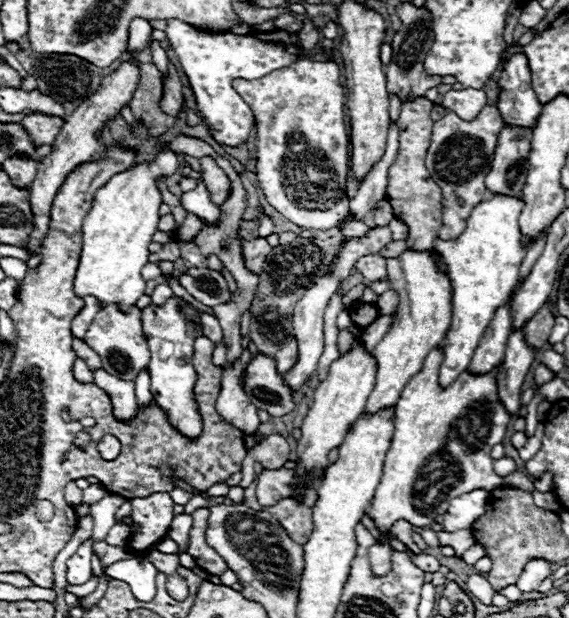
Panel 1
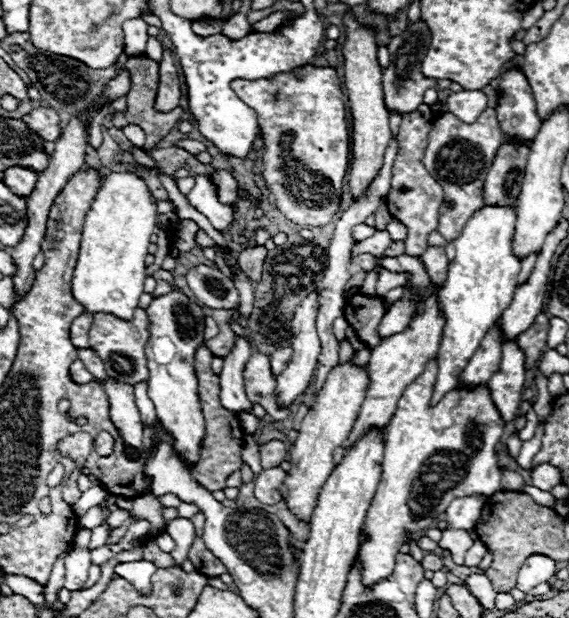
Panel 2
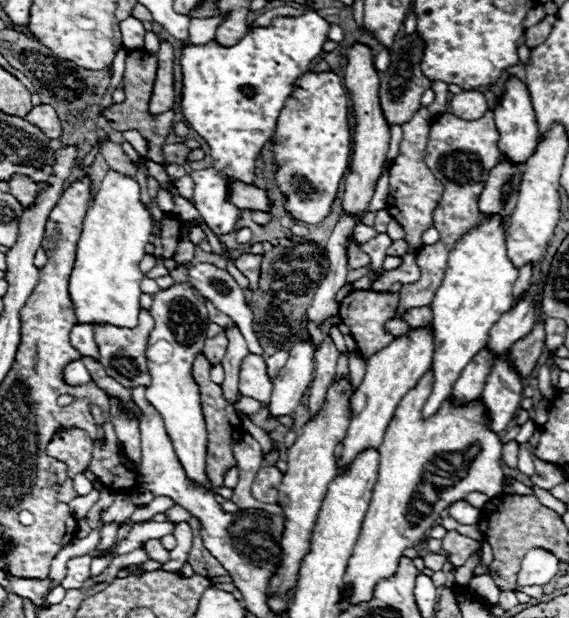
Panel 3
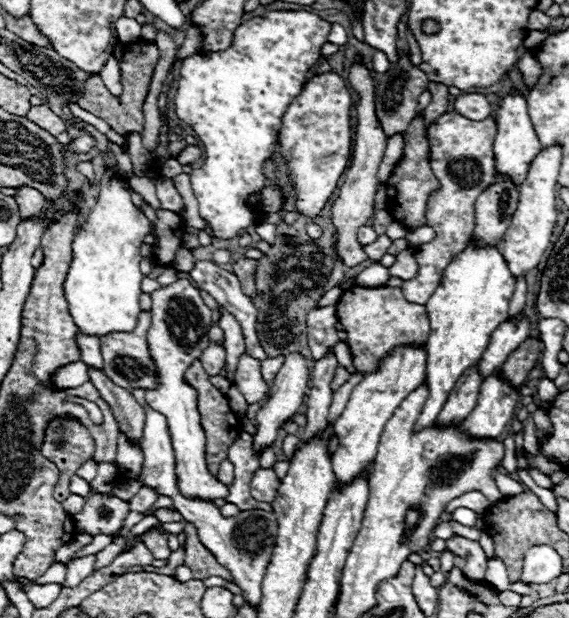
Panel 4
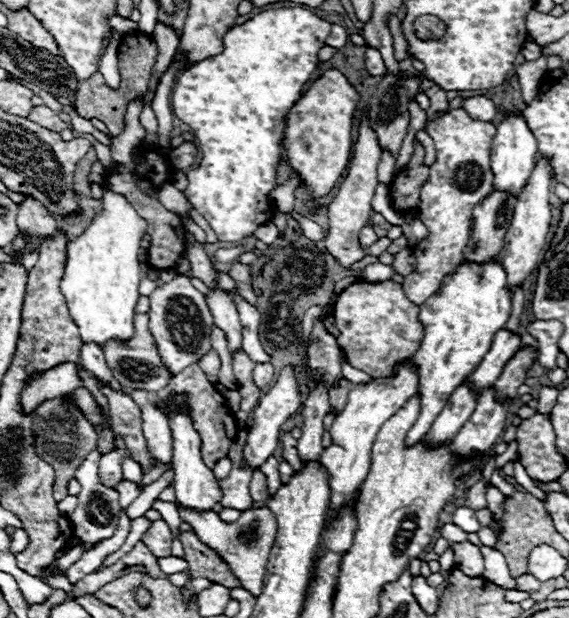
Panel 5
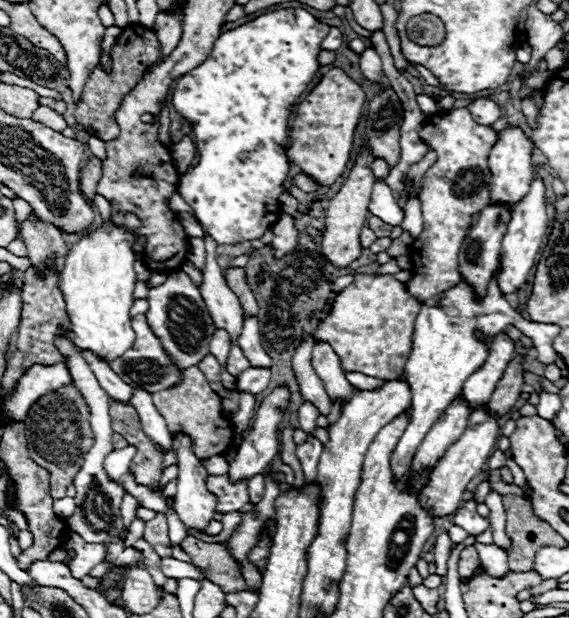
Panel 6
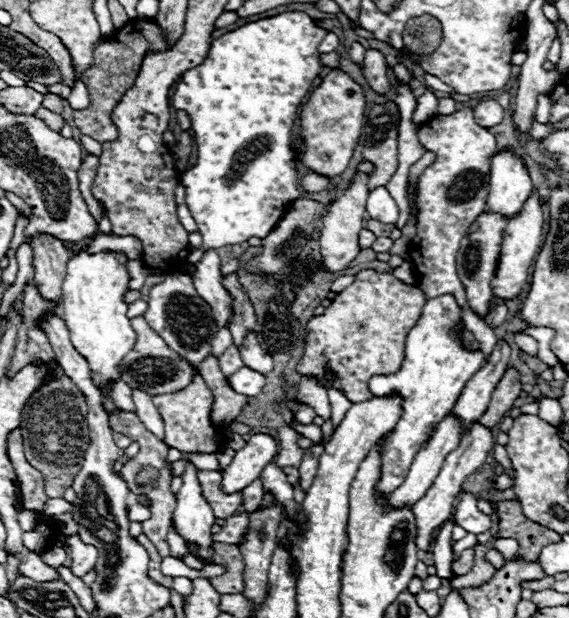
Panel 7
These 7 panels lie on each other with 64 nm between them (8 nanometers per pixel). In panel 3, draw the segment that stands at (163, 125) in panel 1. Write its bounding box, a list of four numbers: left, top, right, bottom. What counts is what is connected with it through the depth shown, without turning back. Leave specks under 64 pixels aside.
[102,50,174,164]

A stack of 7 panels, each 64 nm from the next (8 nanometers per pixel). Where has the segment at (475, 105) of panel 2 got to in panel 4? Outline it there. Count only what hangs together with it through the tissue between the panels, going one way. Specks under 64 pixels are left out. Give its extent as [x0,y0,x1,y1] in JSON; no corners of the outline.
[454,94,492,120]

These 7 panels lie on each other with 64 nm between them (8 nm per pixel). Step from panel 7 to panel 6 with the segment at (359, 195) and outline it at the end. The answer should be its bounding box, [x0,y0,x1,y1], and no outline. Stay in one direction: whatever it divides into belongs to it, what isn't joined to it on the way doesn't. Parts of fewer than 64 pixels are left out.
[322,148,374,268]

